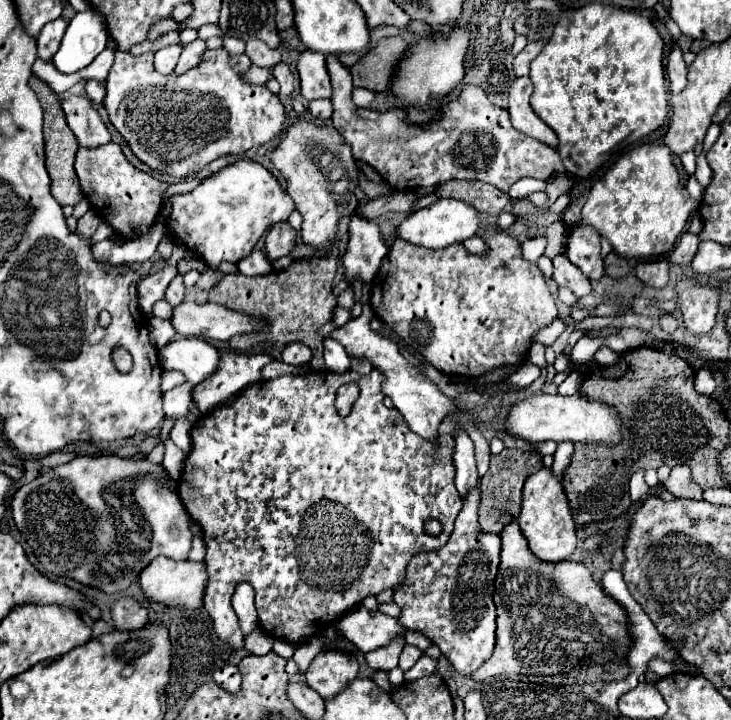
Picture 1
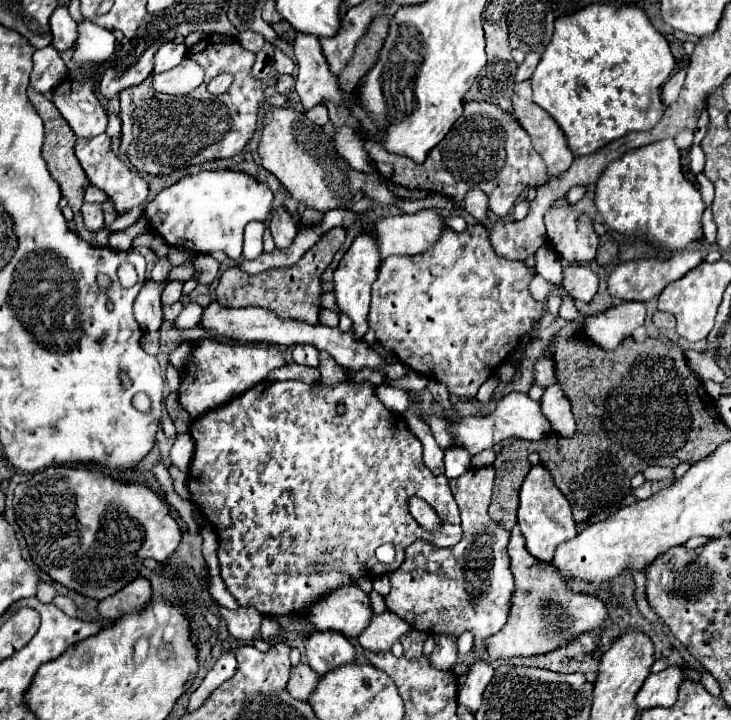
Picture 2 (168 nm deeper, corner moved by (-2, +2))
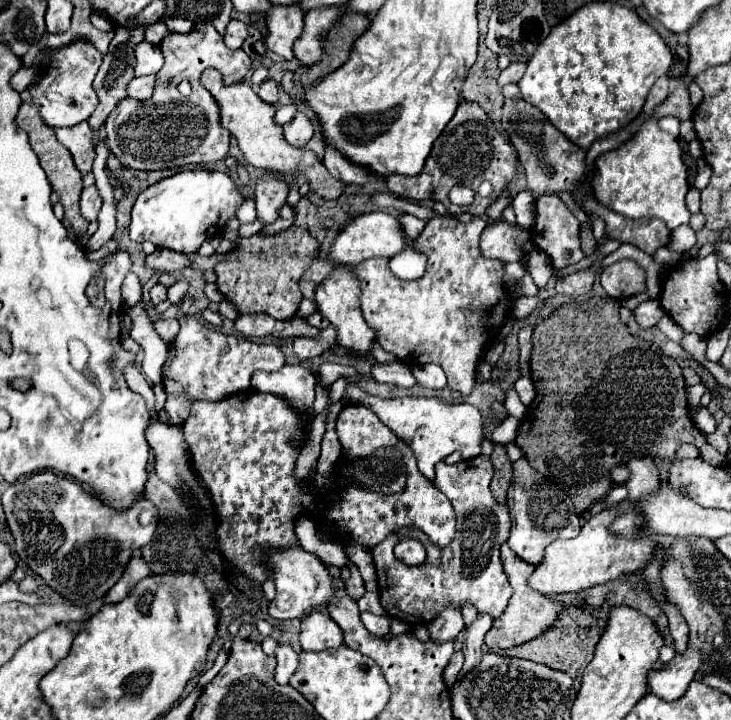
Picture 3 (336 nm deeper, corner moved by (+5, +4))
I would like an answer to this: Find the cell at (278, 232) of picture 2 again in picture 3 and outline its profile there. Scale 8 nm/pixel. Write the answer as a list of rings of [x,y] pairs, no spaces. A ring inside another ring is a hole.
[[[261,176],[255,186],[255,202],[257,202],[257,216],[271,224],[279,218],[279,208],[285,204],[285,196],[289,192],[289,186],[285,180],[279,180],[275,176]]]

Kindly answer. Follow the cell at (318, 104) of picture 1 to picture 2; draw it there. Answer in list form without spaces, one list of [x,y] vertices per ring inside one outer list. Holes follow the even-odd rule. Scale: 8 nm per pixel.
[[[318,104],[318,106],[310,108],[310,110],[306,112],[306,116],[308,116],[312,122],[316,122],[318,126],[324,126],[324,124],[328,122],[328,106],[326,106],[326,104]]]

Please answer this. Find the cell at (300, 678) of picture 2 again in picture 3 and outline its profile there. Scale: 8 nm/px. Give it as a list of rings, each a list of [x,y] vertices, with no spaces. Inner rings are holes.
[[[279,644],[275,650],[275,660],[277,660],[277,668],[275,668],[275,680],[277,684],[289,684],[289,676],[295,672],[297,668],[297,652],[287,646],[287,644]]]

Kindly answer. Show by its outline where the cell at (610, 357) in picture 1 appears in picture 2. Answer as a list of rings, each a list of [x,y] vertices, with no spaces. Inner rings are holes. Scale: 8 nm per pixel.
[[[622,302],[592,316],[602,316],[602,350],[614,350],[634,328],[644,324],[646,310],[642,302]]]

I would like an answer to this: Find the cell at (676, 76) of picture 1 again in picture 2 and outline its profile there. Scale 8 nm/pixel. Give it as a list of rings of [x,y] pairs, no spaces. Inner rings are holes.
[[[678,68],[678,70],[668,78],[668,82],[662,86],[662,102],[664,102],[664,104],[672,104],[672,102],[678,98],[678,94],[680,94],[680,90],[682,90],[682,84],[684,84],[684,76],[686,76],[686,70],[684,70],[684,68]]]

